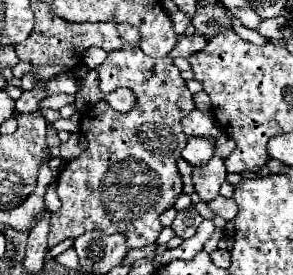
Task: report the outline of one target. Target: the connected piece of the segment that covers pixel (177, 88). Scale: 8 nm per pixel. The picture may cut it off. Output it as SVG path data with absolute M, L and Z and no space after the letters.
M126 47L114 53L108 53L106 61L96 67L98 85L102 93L110 93L118 87L130 87L136 95L136 107L128 113L114 111L106 99L98 101L80 121L80 133L86 137L86 151L68 161L58 175L58 197L62 207L52 213L52 231L48 245L54 247L66 237L78 237L86 231L98 229L104 233L124 233L126 245L130 249L154 245L164 225L160 223L160 213L174 205L174 199L182 193L182 179L176 167L176 159L186 145L186 135L182 131L180 119L194 109L192 93L186 87L186 81L180 77L180 71L174 67L170 57L154 59L148 57L140 47Z

